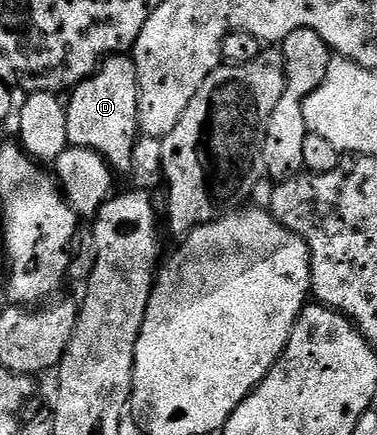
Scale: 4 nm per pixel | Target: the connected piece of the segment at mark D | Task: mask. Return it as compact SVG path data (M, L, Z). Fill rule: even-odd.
M130 55L109 56L88 80L70 93L67 105L68 145L92 148L106 158L116 173L132 171L133 146L139 130L139 83ZM71 99L71 100L70 100Z

